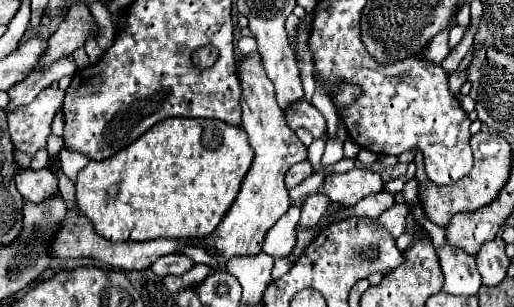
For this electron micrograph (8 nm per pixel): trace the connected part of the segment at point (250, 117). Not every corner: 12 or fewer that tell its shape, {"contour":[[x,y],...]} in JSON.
{"contour":[[259,53],[241,55],[241,127],[255,151],[207,239],[227,259],[261,251],[289,209],[285,171],[307,147],[285,123]]}

